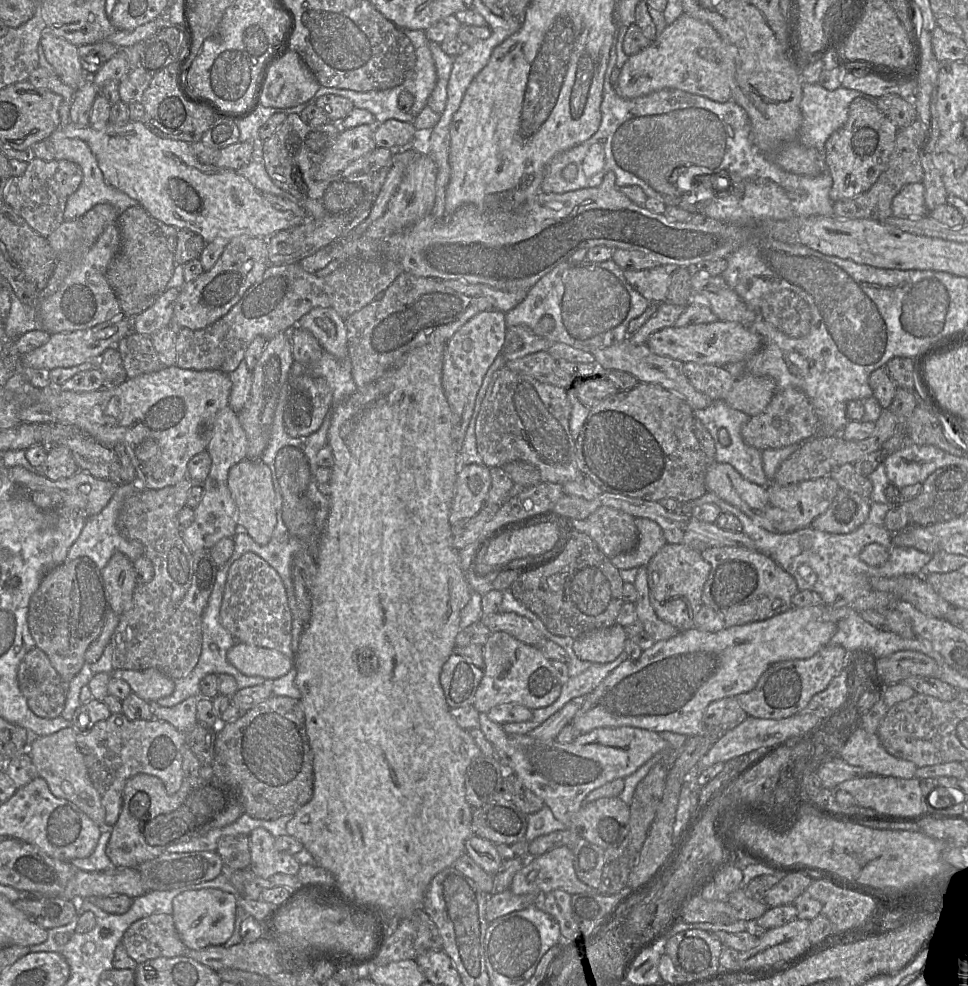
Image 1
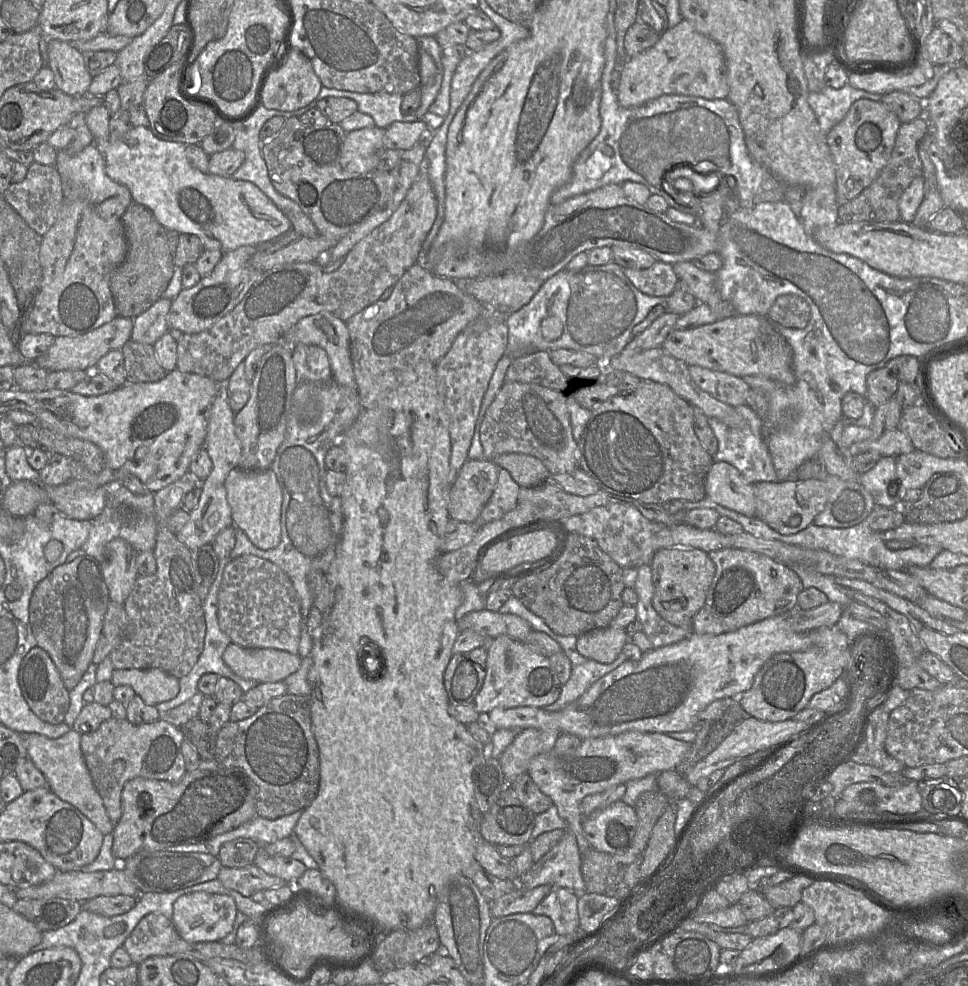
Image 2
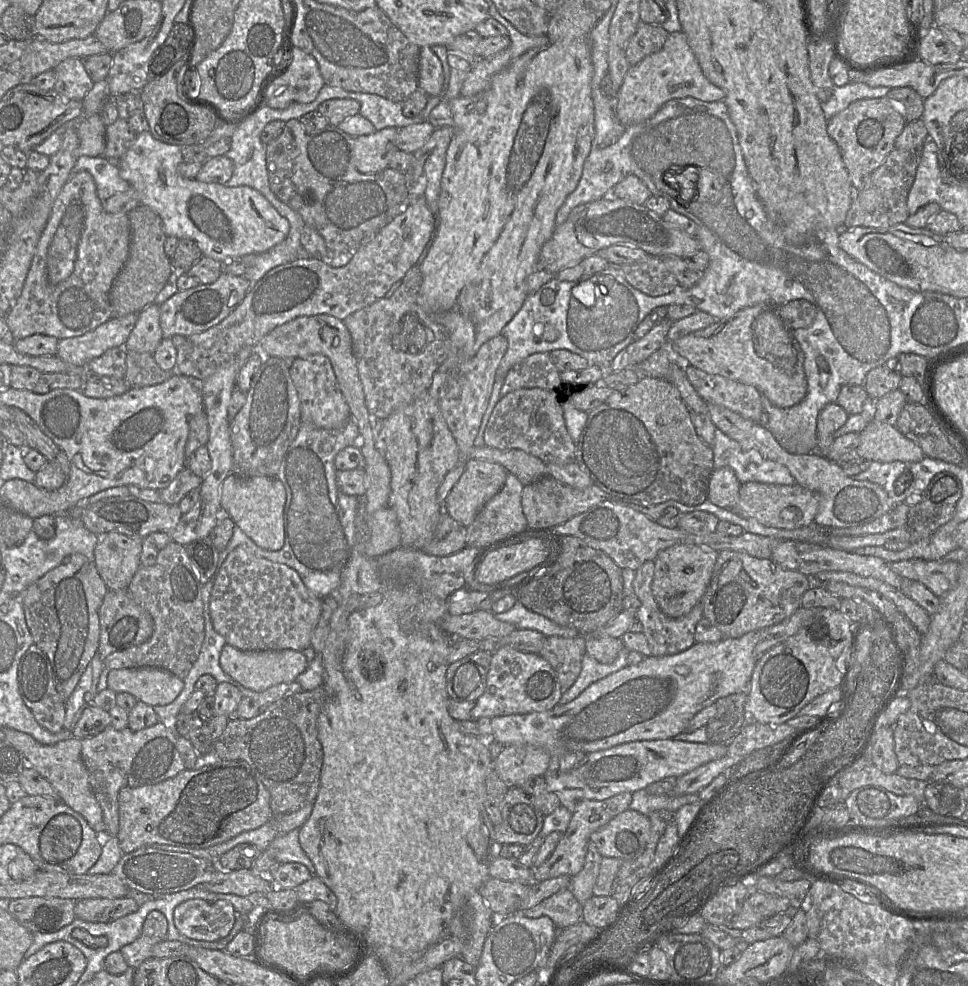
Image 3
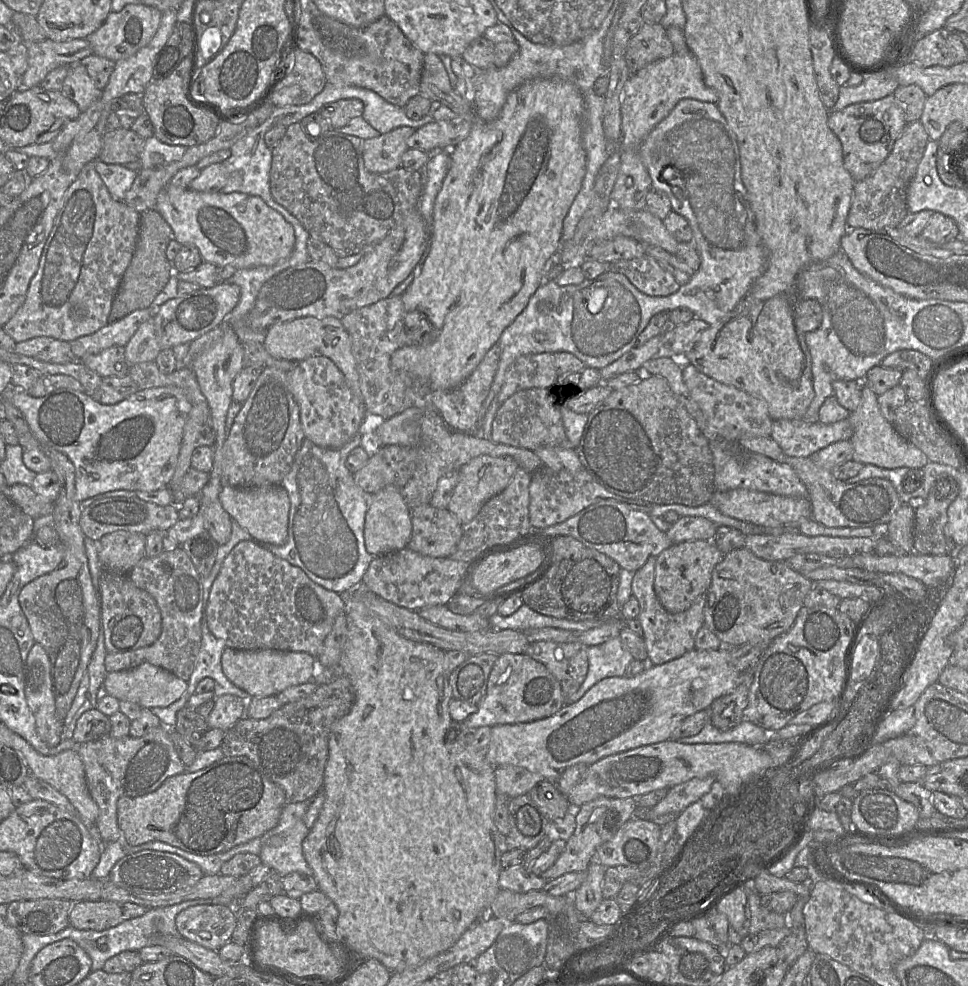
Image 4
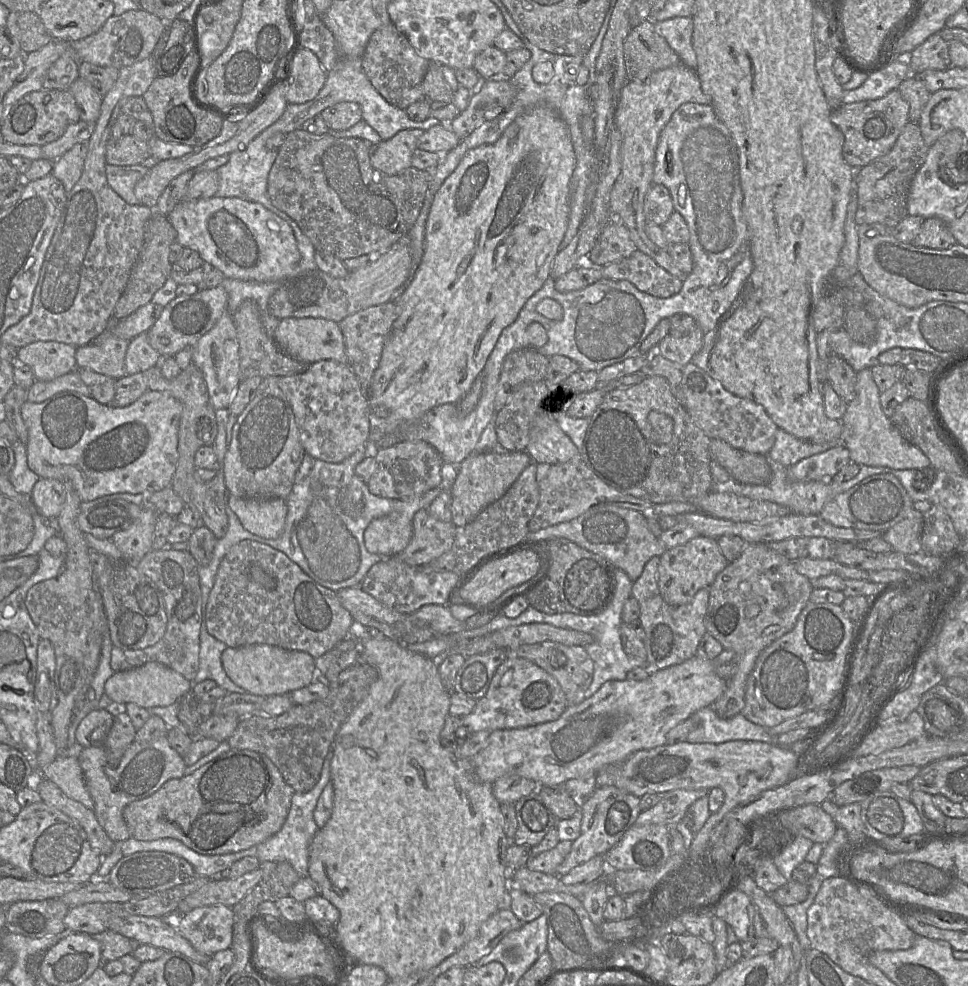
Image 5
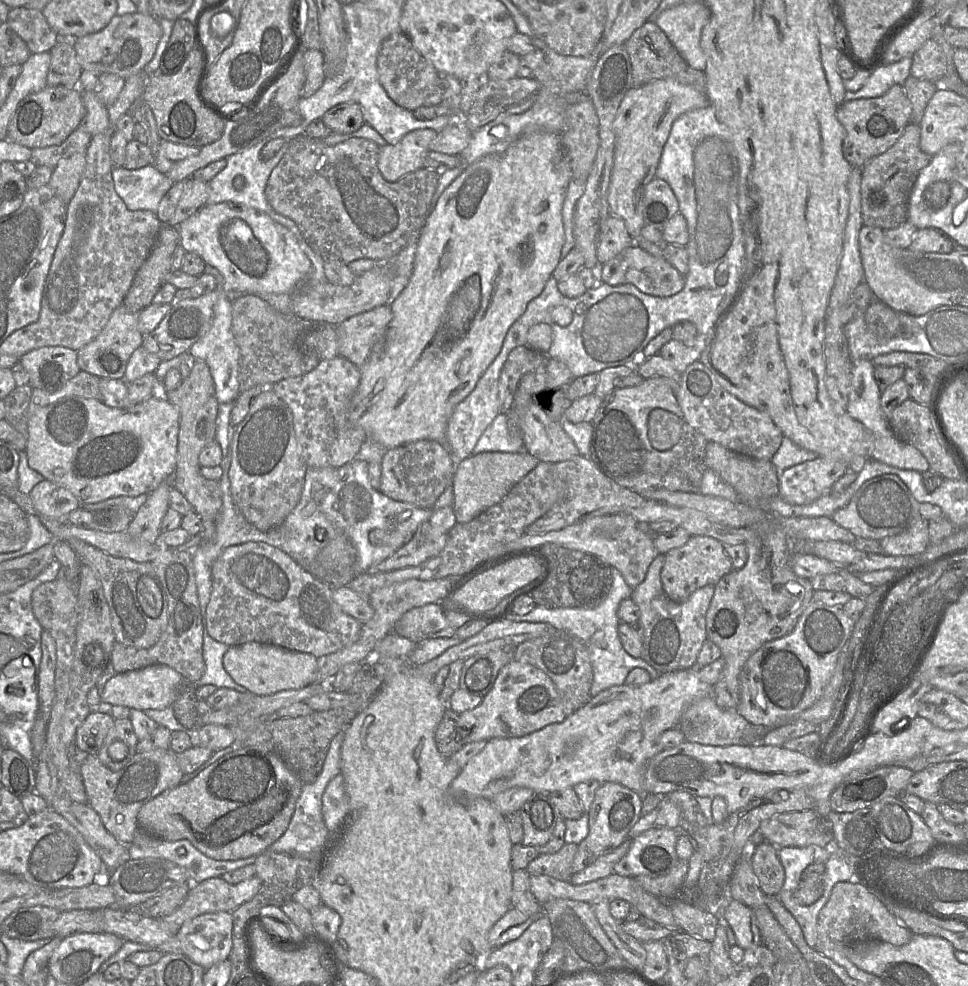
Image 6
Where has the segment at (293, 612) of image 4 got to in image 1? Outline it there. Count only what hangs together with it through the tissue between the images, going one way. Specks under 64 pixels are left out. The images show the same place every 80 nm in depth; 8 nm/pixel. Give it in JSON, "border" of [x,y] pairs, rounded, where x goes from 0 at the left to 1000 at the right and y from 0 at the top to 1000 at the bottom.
{"border":[[[261,560],[251,562],[236,579],[227,617],[229,634],[245,651],[283,658],[303,666],[302,623],[288,582]]]}

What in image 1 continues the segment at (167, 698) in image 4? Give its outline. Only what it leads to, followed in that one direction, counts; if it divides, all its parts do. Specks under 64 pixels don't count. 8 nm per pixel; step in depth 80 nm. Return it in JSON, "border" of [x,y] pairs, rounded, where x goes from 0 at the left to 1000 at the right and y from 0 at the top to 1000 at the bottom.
{"border":[[[160,677],[150,680],[118,678],[115,686],[130,691],[136,702],[152,712],[173,707],[181,699],[181,690]]]}

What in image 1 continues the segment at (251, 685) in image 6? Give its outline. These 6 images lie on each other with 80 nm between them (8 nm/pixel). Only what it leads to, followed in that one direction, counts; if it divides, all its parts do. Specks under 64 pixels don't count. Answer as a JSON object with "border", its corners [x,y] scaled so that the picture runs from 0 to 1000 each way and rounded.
{"border":[[[245,651],[235,661],[235,669],[255,686],[269,686],[284,690],[304,676],[304,668],[290,661]]]}

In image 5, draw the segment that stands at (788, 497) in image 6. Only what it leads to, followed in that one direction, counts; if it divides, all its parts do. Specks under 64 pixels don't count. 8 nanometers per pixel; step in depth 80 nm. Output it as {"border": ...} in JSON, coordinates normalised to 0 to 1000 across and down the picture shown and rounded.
{"border":[[[868,450],[813,474],[813,484],[817,489],[855,488],[877,469],[878,458]]]}

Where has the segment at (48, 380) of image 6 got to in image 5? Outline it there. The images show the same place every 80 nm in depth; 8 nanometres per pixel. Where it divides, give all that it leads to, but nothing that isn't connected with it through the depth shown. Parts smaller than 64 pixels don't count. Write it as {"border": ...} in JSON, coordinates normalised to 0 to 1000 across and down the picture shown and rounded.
{"border":[[[37,346],[18,354],[18,366],[29,370],[36,385],[52,386],[80,374],[79,353],[58,346]]]}

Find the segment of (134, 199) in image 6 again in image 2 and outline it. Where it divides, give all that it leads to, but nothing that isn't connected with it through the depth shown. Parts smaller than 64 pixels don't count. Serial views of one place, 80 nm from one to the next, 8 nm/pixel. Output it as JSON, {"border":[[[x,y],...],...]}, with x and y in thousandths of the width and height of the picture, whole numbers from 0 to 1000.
{"border":[[[97,145],[84,154],[72,157],[67,151],[59,153],[57,166],[64,183],[67,205],[87,202],[95,208],[118,200],[136,201],[133,192],[117,184],[108,174],[108,163]]]}

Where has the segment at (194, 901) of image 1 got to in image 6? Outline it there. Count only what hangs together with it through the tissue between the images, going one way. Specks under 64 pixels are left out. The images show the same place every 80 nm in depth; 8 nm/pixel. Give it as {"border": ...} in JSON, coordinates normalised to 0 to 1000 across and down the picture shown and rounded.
{"border":[[[214,926],[192,934],[183,946],[186,963],[212,984],[237,973],[240,963],[240,926]]]}

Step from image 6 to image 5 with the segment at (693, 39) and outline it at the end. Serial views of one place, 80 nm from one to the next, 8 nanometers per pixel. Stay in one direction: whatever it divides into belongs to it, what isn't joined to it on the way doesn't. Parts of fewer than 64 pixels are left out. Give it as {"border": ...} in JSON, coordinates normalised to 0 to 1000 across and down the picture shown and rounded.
{"border":[[[696,17],[677,22],[677,26],[679,32],[702,58],[705,64],[714,70],[719,70],[720,59],[715,45],[715,17]]]}

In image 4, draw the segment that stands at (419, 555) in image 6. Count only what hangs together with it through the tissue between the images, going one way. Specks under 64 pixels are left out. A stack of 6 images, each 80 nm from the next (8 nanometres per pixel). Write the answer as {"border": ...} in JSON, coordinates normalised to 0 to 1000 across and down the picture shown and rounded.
{"border":[[[444,511],[425,517],[426,543],[421,556],[439,564],[464,565],[477,545],[477,531],[460,515],[449,515]]]}

